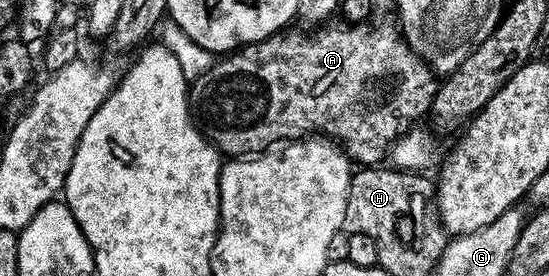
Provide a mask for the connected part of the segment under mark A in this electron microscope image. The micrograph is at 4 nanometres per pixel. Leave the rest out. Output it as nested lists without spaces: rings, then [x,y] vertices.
[[[345,21],[327,22],[325,25],[318,25],[309,35],[306,31],[290,31],[283,29],[276,35],[269,35],[267,39],[262,39],[258,43],[247,43],[227,54],[219,61],[211,62],[210,68],[200,77],[196,77],[188,87],[190,96],[190,114],[198,130],[218,148],[219,152],[226,157],[253,157],[275,145],[285,144],[287,141],[304,139],[321,133],[337,141],[342,150],[350,156],[351,160],[358,165],[378,165],[389,156],[391,147],[401,135],[406,134],[415,126],[418,118],[425,116],[430,110],[434,94],[438,92],[436,76],[419,56],[410,50],[405,39],[402,38],[401,30],[397,26],[391,27],[368,27],[370,25],[355,25]]]

